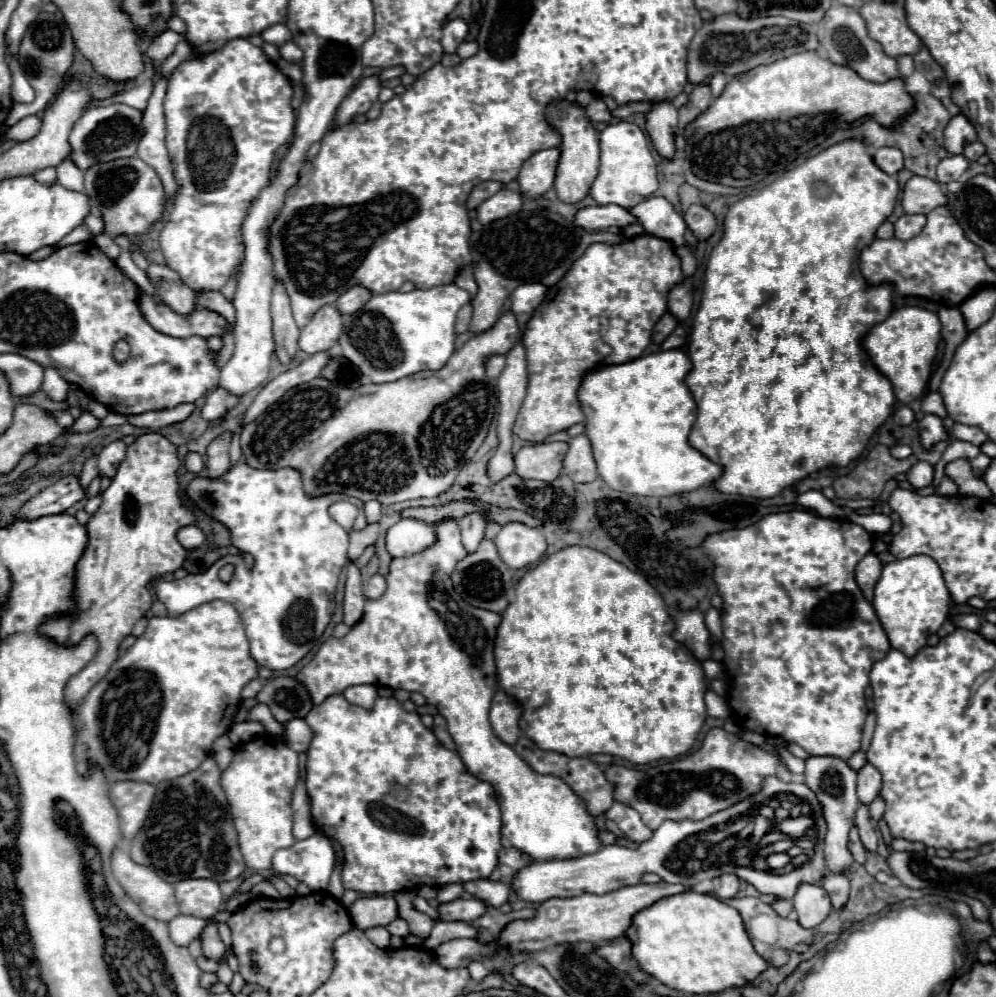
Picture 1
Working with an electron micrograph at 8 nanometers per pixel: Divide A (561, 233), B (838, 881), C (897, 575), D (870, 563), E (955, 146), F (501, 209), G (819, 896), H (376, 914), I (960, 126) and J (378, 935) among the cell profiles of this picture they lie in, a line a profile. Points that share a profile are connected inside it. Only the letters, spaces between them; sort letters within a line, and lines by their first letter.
A
B
C
D
E I
F
G
H
J

